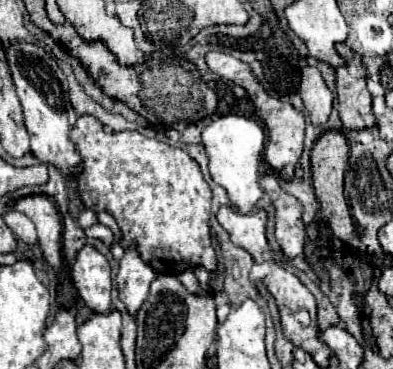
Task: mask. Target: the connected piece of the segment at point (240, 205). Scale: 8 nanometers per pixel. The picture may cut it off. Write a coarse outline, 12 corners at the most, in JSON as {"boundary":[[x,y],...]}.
{"boundary":[[228,114],[202,130],[212,180],[248,214],[264,194],[264,132]]}

